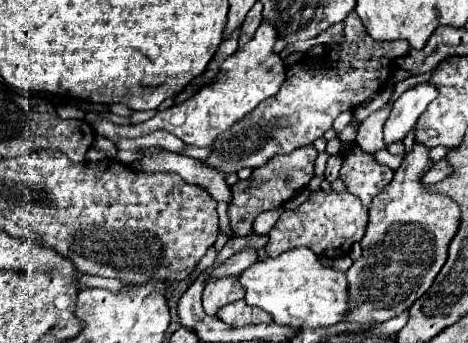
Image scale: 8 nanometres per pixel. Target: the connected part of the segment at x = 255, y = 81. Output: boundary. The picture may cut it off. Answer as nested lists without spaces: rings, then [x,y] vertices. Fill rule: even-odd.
[[[264,20],[254,32],[252,40],[246,42],[242,48],[238,48],[230,58],[226,58],[220,64],[220,72],[216,74],[214,82],[200,88],[198,94],[194,94],[190,100],[180,104],[176,110],[174,108],[160,110],[154,118],[142,124],[132,124],[132,126],[115,125],[108,120],[99,119],[92,126],[95,134],[102,135],[116,144],[122,136],[136,138],[136,136],[144,136],[144,134],[164,128],[172,132],[174,136],[178,136],[182,142],[190,140],[184,144],[210,146],[220,132],[230,128],[230,124],[238,122],[242,116],[254,110],[262,100],[274,96],[280,90],[282,82],[286,80],[286,64],[280,58],[280,54],[274,52],[276,40],[278,40],[278,32],[274,24]],[[174,114],[180,114],[180,120],[174,122]]]

